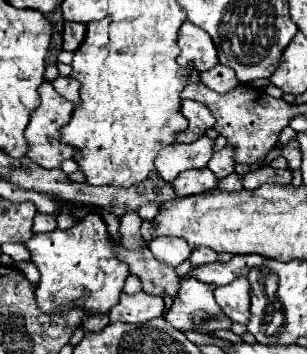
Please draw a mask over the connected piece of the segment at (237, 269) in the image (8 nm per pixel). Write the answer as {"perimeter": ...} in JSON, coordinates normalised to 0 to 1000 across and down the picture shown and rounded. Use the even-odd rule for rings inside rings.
{"perimeter":[[[772,720],[726,743],[700,737],[700,743],[661,749],[603,782],[635,782],[661,799],[694,799],[694,805],[733,805],[733,799],[752,799],[759,788],[779,788],[785,777],[805,782],[811,766],[837,754],[837,743],[870,743],[870,737],[876,732],[850,732],[850,720]]]}

